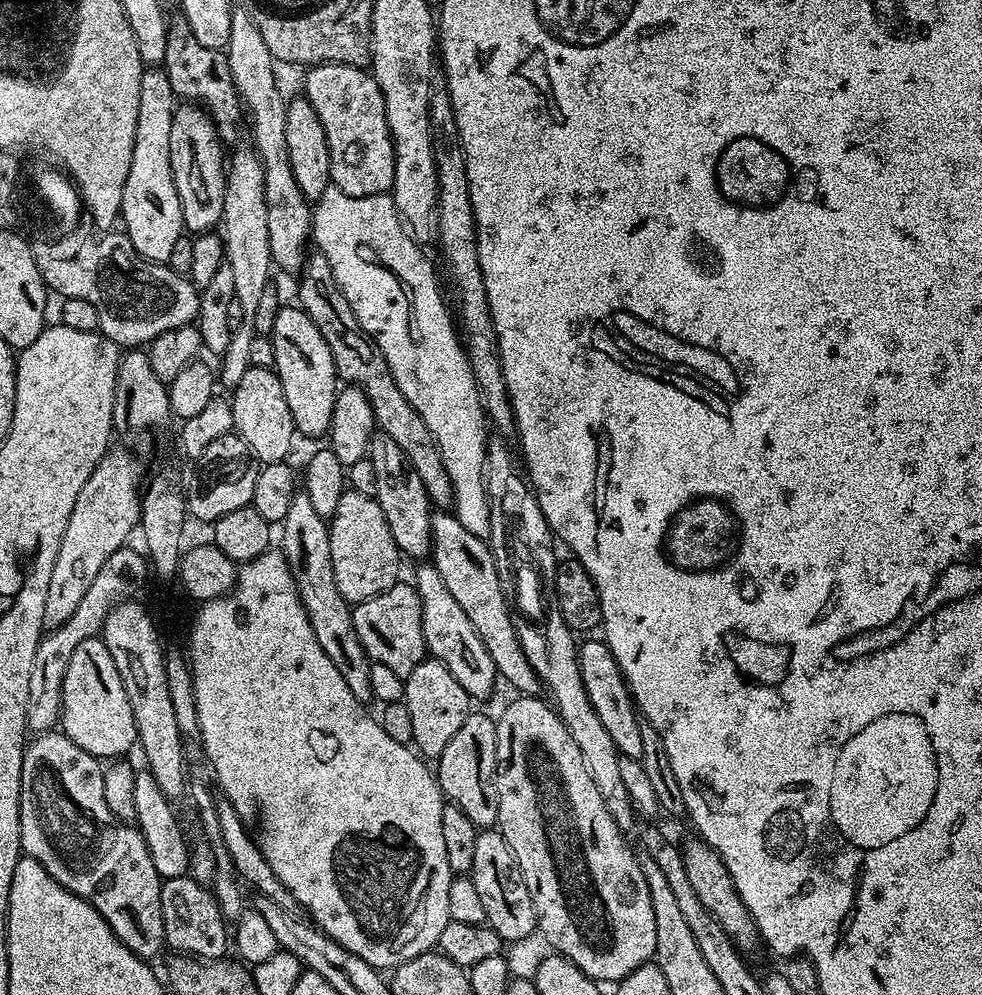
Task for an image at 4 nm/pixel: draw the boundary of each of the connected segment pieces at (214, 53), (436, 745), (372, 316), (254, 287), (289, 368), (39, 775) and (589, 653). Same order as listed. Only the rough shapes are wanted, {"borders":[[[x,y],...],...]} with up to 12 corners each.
{"borders":[[[183,12],[167,22],[163,67],[173,95],[222,116],[242,106],[227,55],[198,42]],[[440,660],[404,682],[412,744],[439,758],[470,711],[470,697]],[[329,186],[311,239],[491,537],[490,424],[391,195]],[[227,161],[223,259],[242,314],[218,364],[231,390],[250,365],[254,313],[274,272],[264,166]],[[280,306],[274,371],[301,437],[323,437],[334,358],[303,308]],[[63,731],[24,749],[20,846],[88,900],[141,961],[165,947],[162,877],[140,829],[104,828],[92,861],[68,791],[94,764]],[[603,639],[578,670],[590,706],[621,754],[642,750],[641,717]]]}

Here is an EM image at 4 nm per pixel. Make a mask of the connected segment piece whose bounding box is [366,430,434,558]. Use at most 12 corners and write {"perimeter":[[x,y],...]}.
{"perimeter":[[373,432],[376,501],[405,557],[432,550],[434,505],[390,434]]}

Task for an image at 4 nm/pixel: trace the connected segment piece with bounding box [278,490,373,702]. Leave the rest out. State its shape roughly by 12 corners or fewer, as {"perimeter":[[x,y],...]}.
{"perimeter":[[298,490],[278,548],[318,646],[350,694],[370,661],[334,582],[329,521]]}

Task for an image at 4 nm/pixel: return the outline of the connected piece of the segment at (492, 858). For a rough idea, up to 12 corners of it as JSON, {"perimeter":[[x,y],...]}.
{"perimeter":[[499,830],[478,831],[470,878],[501,941],[537,931]]}

